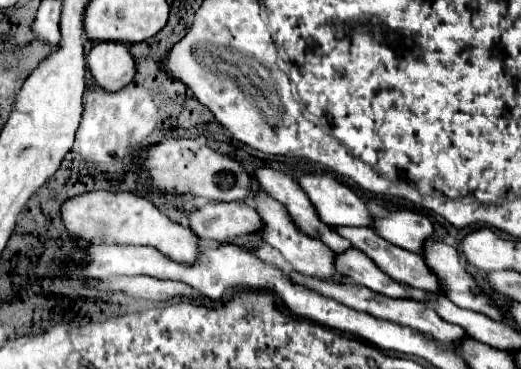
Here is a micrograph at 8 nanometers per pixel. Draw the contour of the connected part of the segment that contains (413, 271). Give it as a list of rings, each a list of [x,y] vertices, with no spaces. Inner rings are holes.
[[[335,226],[333,230],[335,230],[339,236],[347,238],[349,242],[353,242],[353,248],[359,248],[363,254],[367,254],[367,256],[369,256],[383,272],[387,272],[393,280],[403,282],[403,284],[409,284],[409,286],[419,288],[419,290],[433,290],[433,292],[439,292],[439,282],[437,282],[435,274],[427,268],[425,260],[423,260],[419,254],[411,254],[409,250],[403,250],[403,248],[399,248],[399,246],[395,246],[395,244],[383,240],[383,238],[377,236],[371,228],[349,228],[349,226],[339,228],[339,226]]]

